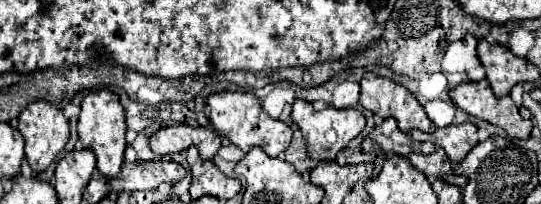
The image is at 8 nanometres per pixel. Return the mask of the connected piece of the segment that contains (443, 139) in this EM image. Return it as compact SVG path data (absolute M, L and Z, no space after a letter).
M462 122L462 124L450 124L446 128L438 128L432 134L426 134L422 130L412 130L410 136L418 142L434 142L438 148L442 148L448 158L458 164L460 160L466 158L466 154L478 144L476 136L476 126L472 122Z

